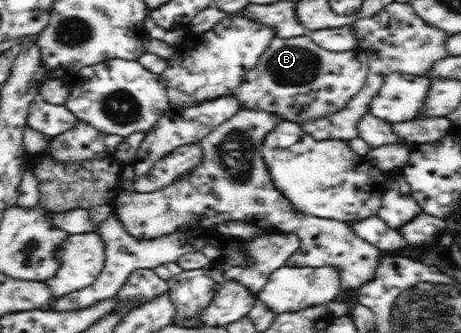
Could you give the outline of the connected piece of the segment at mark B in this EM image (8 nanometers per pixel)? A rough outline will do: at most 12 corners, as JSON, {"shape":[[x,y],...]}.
{"shape":[[275,37],[232,96],[301,124],[335,114],[369,70],[360,49]]}

